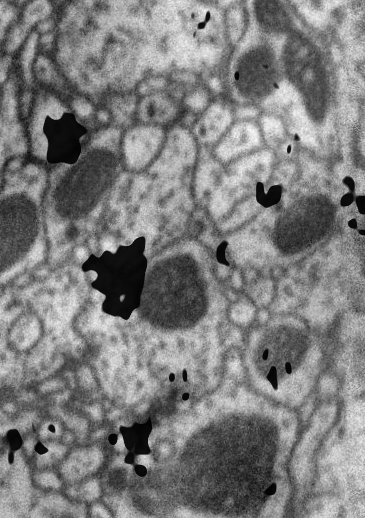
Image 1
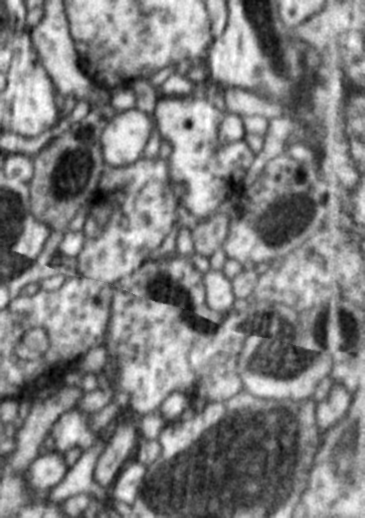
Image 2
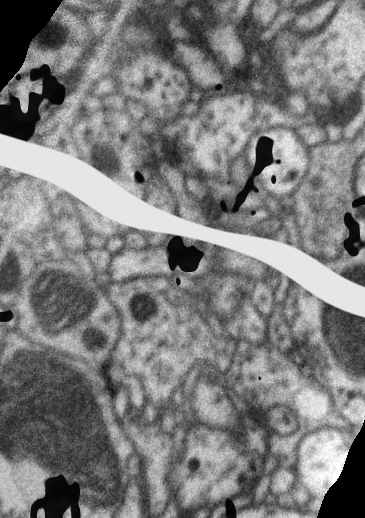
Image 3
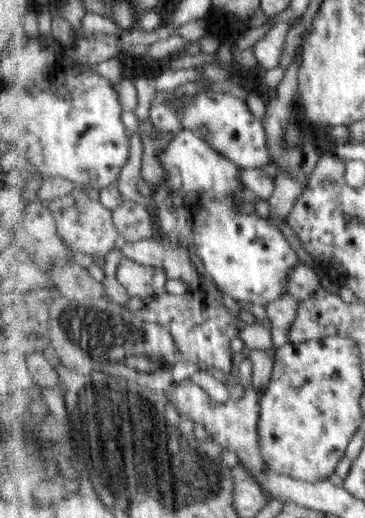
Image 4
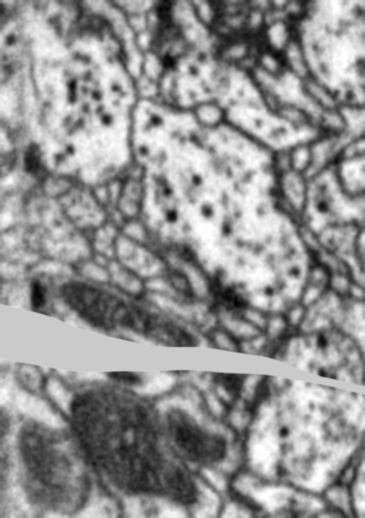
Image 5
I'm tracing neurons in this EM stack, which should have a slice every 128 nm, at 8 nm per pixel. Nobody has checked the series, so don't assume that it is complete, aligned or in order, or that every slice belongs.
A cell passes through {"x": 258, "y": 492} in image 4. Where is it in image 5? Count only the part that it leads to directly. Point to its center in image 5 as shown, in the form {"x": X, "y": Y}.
{"x": 235, "y": 517}

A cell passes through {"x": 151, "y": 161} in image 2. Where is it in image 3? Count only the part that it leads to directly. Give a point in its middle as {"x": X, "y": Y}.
{"x": 246, "y": 324}

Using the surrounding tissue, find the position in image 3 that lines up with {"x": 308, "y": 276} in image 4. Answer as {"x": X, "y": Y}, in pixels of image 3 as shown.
{"x": 281, "y": 344}

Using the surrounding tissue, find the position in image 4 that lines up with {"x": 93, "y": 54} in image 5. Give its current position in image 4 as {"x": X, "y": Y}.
{"x": 88, "y": 73}

